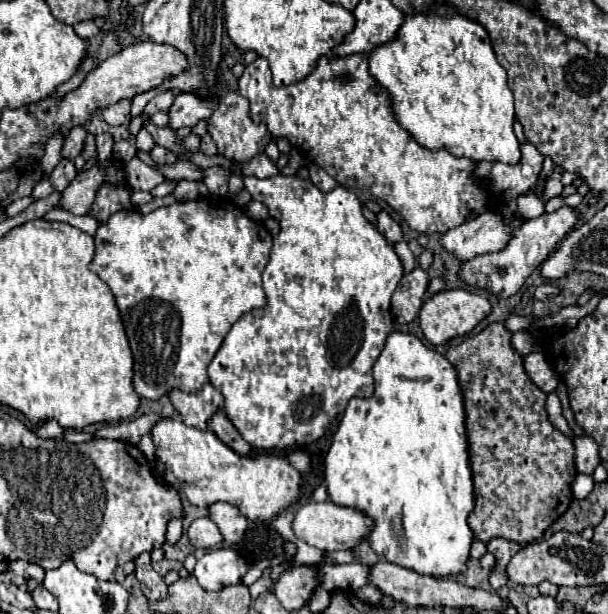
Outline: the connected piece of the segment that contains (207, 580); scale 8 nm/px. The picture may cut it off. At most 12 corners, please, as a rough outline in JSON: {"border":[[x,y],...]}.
{"border":[[231,548],[205,552],[193,570],[217,592],[241,582],[247,562]]}

